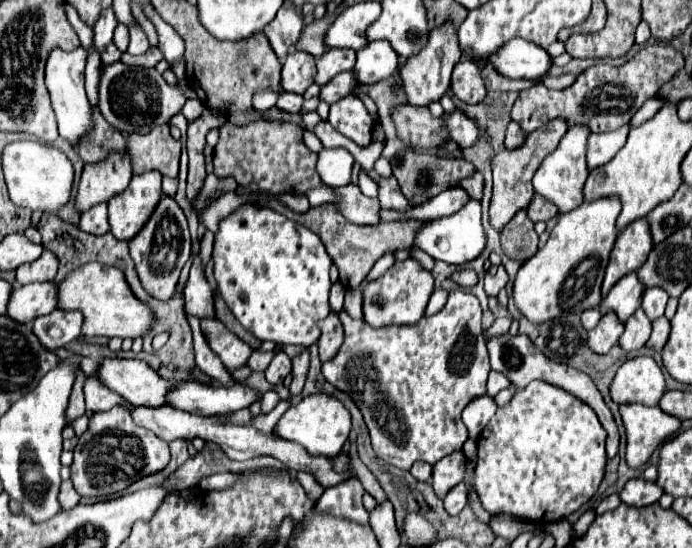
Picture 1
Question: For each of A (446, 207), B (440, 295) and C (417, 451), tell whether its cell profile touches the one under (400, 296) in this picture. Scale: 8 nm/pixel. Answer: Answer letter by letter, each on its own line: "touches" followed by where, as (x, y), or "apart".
A: apart
B: touches (427, 302)
C: touches (392, 324)

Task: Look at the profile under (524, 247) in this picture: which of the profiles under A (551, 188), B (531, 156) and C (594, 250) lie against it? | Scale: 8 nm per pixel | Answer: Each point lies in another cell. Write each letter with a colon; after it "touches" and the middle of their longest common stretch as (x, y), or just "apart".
A: apart
B: touches (511, 218)
C: touches (531, 256)

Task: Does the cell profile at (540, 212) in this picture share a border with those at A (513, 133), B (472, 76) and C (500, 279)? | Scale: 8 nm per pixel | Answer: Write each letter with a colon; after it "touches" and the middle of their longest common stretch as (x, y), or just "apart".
A: apart
B: apart
C: apart

